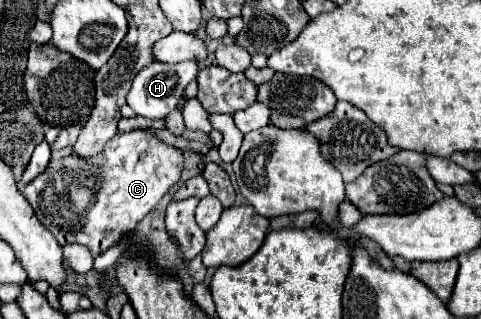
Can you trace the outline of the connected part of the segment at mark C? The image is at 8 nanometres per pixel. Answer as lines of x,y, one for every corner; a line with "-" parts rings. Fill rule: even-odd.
136,129
128,133
118,133
112,141
108,141
104,151
96,157
90,157
90,161
76,161
76,157
72,155
60,161
52,159
46,171
24,187
24,197
32,205
36,217
46,225
46,229
60,245
80,243
90,249
92,257
98,257
114,243
118,243
124,233
134,231
138,221
158,205
164,193
168,193
168,189
178,183
182,165
184,157
180,149
158,141
148,131

